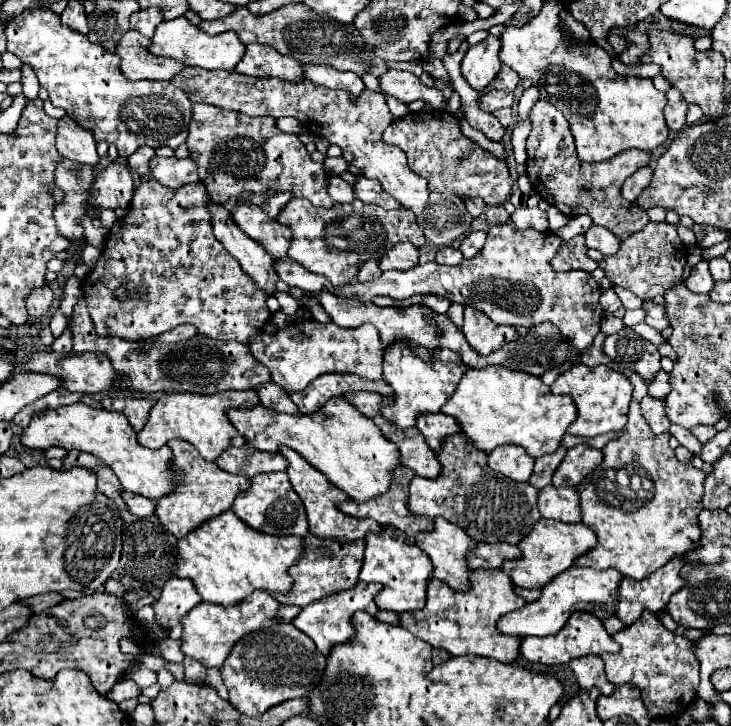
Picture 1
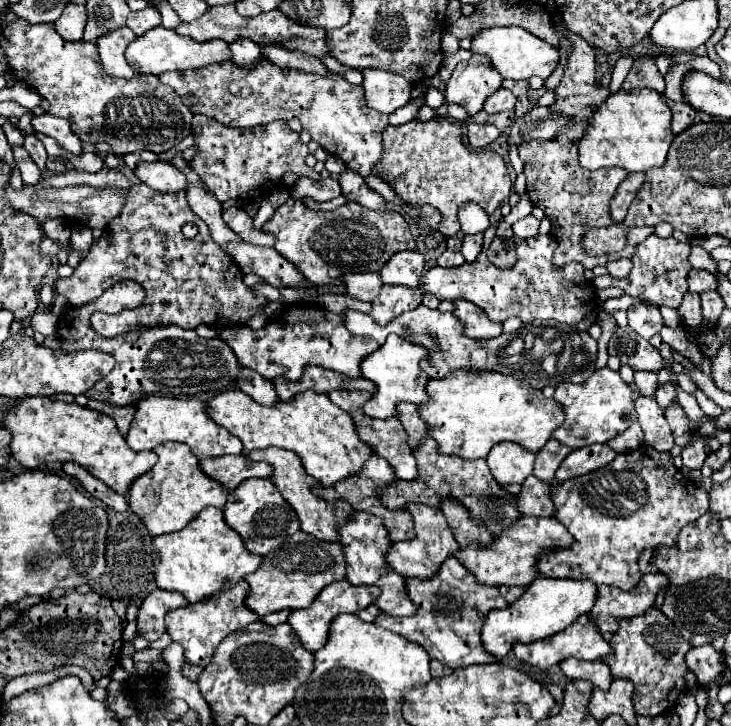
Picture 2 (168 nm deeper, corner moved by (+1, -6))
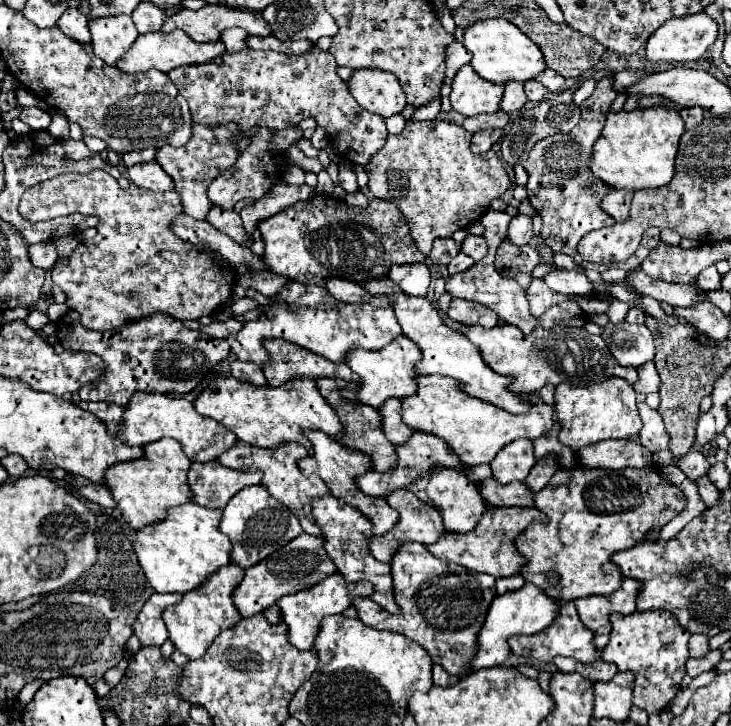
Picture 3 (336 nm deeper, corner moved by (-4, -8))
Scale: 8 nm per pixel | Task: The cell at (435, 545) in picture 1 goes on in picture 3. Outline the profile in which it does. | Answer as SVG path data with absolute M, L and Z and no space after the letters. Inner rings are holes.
M407 489L393 491L393 493L387 497L387 503L389 503L393 509L399 511L401 519L399 519L399 523L397 523L389 533L385 533L385 535L381 535L381 537L373 537L373 539L369 541L371 555L373 555L377 561L381 561L381 563L391 563L391 561L393 561L393 555L397 553L397 549L399 549L403 543L419 541L419 543L423 543L423 545L431 545L431 543L435 543L441 535L447 533L447 531L445 531L445 525L441 523L439 511L437 511L433 505L423 503L421 499L417 499L411 491L407 491ZM373 545L375 545L375 553L373 553Z

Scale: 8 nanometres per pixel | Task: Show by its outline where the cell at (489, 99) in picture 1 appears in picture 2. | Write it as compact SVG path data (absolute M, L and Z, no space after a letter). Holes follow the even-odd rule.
M500 87L492 97L486 99L484 103L484 111L486 113L500 113L500 111L508 111L508 109L514 109L514 103L516 103L516 97L512 91Z

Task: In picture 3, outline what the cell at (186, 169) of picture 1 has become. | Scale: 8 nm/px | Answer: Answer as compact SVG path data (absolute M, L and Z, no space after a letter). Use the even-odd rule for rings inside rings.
M143 163L143 165L133 165L129 169L129 179L133 185L151 189L151 191L171 191L173 189L173 179L165 175L159 163Z

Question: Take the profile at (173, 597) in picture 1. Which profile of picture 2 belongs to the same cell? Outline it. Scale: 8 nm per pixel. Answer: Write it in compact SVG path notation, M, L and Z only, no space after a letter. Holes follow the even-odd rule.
M154 589L138 609L138 635L142 635L148 641L156 641L164 633L164 615L170 609L178 609L184 605L188 605L188 601L184 601L180 593Z

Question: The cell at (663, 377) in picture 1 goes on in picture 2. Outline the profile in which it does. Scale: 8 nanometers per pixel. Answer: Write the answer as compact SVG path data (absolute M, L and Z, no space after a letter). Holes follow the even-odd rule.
M636 371L634 373L634 383L640 389L640 395L652 397L656 391L656 381L658 381L656 373L648 373L648 371Z

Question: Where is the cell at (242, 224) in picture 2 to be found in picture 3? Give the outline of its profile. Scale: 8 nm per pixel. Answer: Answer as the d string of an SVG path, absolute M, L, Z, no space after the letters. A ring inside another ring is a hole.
M213 205L211 211L209 211L209 215L207 215L207 221L213 227L217 227L221 233L225 233L231 239L235 239L237 243L251 241L251 235L245 231L245 227L241 223L241 217L235 211L225 211L225 209Z

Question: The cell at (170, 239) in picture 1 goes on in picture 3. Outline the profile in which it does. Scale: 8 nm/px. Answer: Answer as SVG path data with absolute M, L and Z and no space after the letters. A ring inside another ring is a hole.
M91 171L91 173L85 173L85 175L59 175L55 179L49 179L45 183L39 183L39 185L33 185L29 187L21 201L19 203L19 212L28 221L36 223L39 221L45 221L59 216L67 216L73 213L85 213L85 215L95 215L99 217L99 225L97 225L97 235L93 239L87 239L87 241L81 241L79 247L73 251L73 255L69 259L59 259L53 267L53 283L65 293L67 297L67 305L77 311L81 315L81 323L87 327L87 329L93 329L93 331L111 331L113 327L121 327L121 323L129 323L131 319L143 319L145 315L153 315L153 313L167 313L167 315L173 315L175 319L179 321L187 321L187 319L201 319L203 316L213 315L217 310L222 308L231 297L231 291L237 283L237 273L235 269L231 267L231 263L225 263L225 259L221 259L221 255L217 255L217 251L209 251L207 247L193 247L193 243L185 243L181 239L177 239L177 235L173 235L171 231L171 225L173 225L173 219L177 219L177 215L183 215L183 207L181 207L181 197L177 195L177 191L145 191L141 187L135 187L131 185L129 189L121 189L119 183L105 171Z

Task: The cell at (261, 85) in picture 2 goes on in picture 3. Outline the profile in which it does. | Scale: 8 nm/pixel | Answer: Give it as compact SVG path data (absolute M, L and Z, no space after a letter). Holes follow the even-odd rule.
M317 45L307 55L253 49L235 55L223 53L209 63L177 67L167 75L187 99L191 119L197 125L219 127L221 123L237 123L243 133L249 133L257 125L287 129L287 125L313 117L317 127L327 131L335 155L361 167L371 163L371 157L385 145L389 135L385 119L361 109L353 95L349 95L349 85L337 75L333 55L321 53Z

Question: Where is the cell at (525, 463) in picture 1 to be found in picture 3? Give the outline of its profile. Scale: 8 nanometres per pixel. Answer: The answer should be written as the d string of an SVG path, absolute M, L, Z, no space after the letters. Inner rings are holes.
M515 439L495 455L491 469L493 477L505 485L511 481L525 481L535 463L537 457L533 453L533 443L529 439Z

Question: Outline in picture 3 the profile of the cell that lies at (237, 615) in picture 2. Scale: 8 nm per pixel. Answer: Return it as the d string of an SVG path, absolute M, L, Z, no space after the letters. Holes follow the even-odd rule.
M237 565L223 567L217 573L213 573L203 587L185 593L181 603L165 609L163 621L167 625L169 639L177 651L187 655L189 659L201 659L201 655L205 655L205 651L209 649L209 645L221 631L237 625L241 621L241 613L237 611L237 607L233 603L233 591L241 583L241 579L243 579L241 567L237 567Z

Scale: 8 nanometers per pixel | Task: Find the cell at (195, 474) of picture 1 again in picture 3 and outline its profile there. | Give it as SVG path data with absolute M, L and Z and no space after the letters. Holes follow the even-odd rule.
M159 439L155 443L145 445L143 449L143 459L117 463L105 473L105 485L111 487L113 499L117 501L123 519L133 529L147 527L149 523L159 523L161 519L165 519L169 507L193 501L193 491L187 483L191 459L185 455L181 443L177 443L175 439Z

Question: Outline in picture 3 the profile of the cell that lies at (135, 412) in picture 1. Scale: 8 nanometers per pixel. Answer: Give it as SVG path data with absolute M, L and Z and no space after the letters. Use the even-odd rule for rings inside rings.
M81 403L79 407L83 407L83 409L91 411L91 413L93 413L93 415L97 415L101 421L105 421L109 435L117 437L125 407L121 407L121 405L115 405L115 403Z

